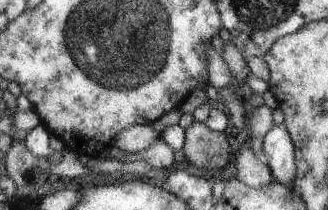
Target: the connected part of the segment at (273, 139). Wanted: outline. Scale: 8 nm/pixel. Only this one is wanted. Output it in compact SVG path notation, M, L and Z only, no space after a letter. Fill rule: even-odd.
M282 124L274 126L265 134L262 142L262 153L273 173L273 178L293 192L291 184L293 184L295 174L297 174L294 144L291 135Z

